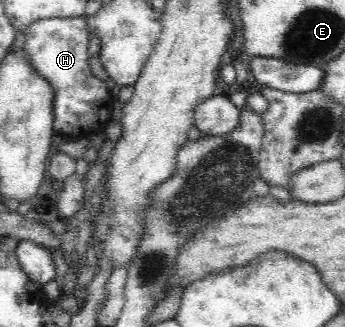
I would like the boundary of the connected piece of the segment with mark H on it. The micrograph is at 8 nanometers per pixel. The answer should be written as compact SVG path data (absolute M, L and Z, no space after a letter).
M86 17L36 20L24 32L25 51L33 67L54 87L54 134L76 138L102 132L111 121L114 100L105 82L97 79L88 65L87 46L92 35Z

